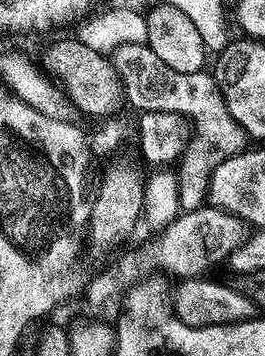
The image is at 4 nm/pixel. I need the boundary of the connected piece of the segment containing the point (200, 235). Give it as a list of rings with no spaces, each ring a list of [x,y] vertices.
[[[206,205],[194,211],[181,211],[180,215],[165,227],[158,236],[157,248],[153,251],[153,263],[165,269],[164,274],[177,275],[178,280],[204,276],[216,263],[224,264],[229,255],[247,238],[247,223],[230,211]]]

